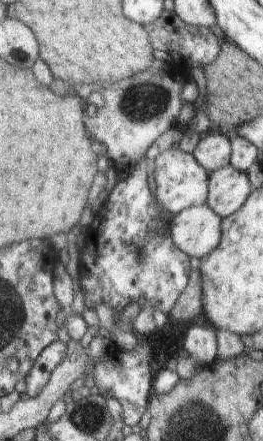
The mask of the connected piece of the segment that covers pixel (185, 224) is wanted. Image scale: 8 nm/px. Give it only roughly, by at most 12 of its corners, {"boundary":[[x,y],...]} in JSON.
{"boundary":[[209,204],[173,217],[178,246],[201,260],[225,237]]}

